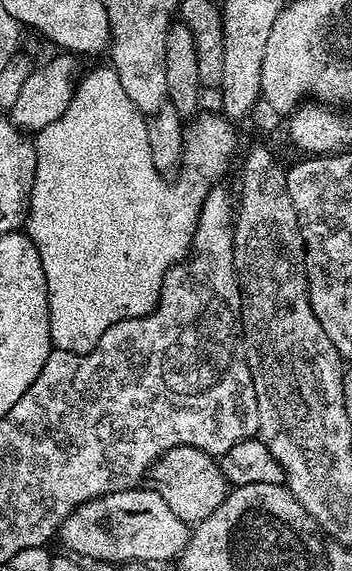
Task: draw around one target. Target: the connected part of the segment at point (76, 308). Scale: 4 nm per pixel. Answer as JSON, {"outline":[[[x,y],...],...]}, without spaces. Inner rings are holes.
{"outline":[[[112,67],[105,68],[92,70],[86,78],[83,76],[77,82],[74,97],[68,103],[64,115],[48,123],[48,127],[37,130],[33,138],[36,151],[36,175],[32,183],[30,210],[26,213],[24,232],[32,239],[40,255],[40,263],[44,267],[44,279],[48,291],[48,311],[50,312],[50,339],[53,348],[63,349],[69,353],[91,353],[100,335],[104,335],[108,327],[120,323],[125,317],[148,315],[158,306],[158,296],[162,293],[162,280],[166,278],[166,273],[170,269],[187,260],[190,245],[194,242],[198,216],[202,210],[203,194],[194,193],[194,189],[202,185],[200,178],[194,177],[191,181],[178,179],[171,183],[167,178],[158,176],[158,172],[152,167],[152,151],[148,151],[147,118],[134,106],[132,99],[128,99],[128,94],[120,84],[116,71]]]}

